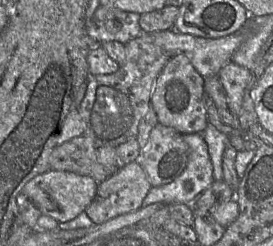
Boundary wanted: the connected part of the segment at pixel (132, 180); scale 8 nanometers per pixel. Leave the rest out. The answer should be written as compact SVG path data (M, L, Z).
M140 161L130 162L120 166L117 171L98 184L96 195L85 211L94 224L102 224L142 207L143 200L151 187Z

